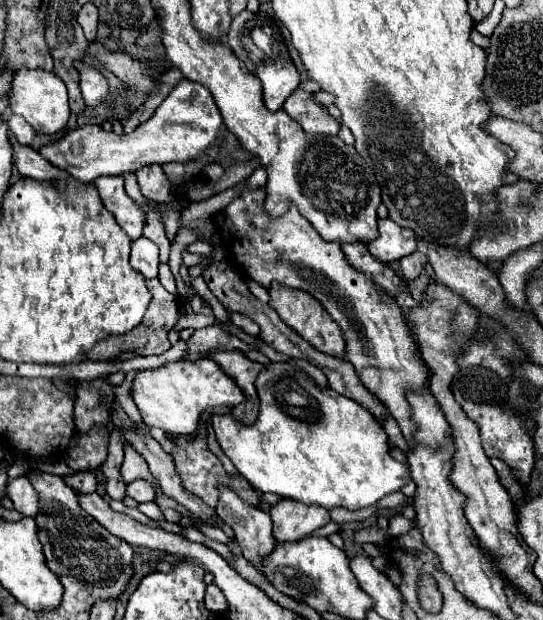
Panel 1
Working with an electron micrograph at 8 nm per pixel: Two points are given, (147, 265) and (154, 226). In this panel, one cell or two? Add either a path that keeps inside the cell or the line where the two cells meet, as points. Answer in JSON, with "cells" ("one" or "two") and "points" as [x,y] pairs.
{"cells":"two","points":[[142,236],[147,237],[147,239],[150,239],[151,241],[153,241],[153,243],[155,243],[155,245],[157,245],[159,250],[160,263]]}

